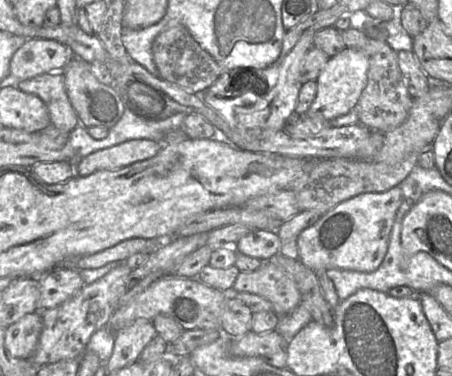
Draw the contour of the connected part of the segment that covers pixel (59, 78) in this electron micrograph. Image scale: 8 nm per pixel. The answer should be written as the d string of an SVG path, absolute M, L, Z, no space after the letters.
M50 72L30 79L15 82L23 92L38 96L47 106L51 125L70 132L81 125L67 96L65 81L61 72Z

